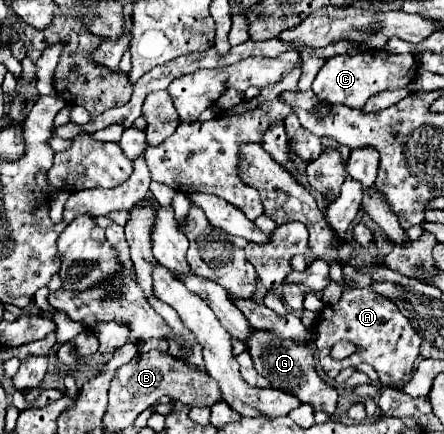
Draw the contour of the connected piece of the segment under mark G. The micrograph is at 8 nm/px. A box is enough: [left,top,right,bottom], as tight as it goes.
[247,330,337,416]

